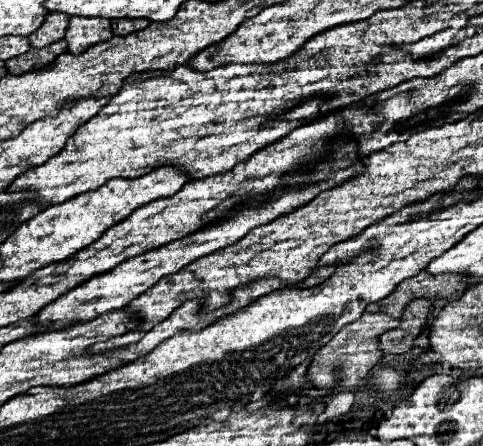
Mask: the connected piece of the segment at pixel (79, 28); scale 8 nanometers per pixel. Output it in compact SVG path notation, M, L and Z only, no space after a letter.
M72 17L70 19L70 27L66 33L66 43L68 43L68 51L78 55L84 53L88 47L100 43L100 41L108 41L112 37L112 25L110 19L104 17Z

